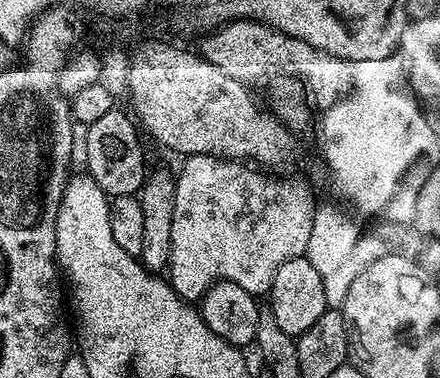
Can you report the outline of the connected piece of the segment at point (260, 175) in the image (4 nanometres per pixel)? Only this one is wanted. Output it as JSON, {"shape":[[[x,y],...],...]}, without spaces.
{"shape":[[[189,154],[183,159],[184,162],[176,174],[176,195],[174,196],[174,224],[170,228],[170,252],[172,261],[166,270],[167,281],[172,283],[174,292],[185,302],[199,303],[205,292],[215,282],[233,281],[246,292],[261,296],[267,295],[272,288],[274,272],[282,268],[282,264],[291,258],[302,258],[307,255],[310,244],[310,232],[314,228],[314,216],[318,209],[318,202],[312,199],[312,190],[304,182],[291,182],[288,176],[273,176],[263,169],[252,164],[245,164],[240,160],[230,158],[215,158],[212,154]]]}

